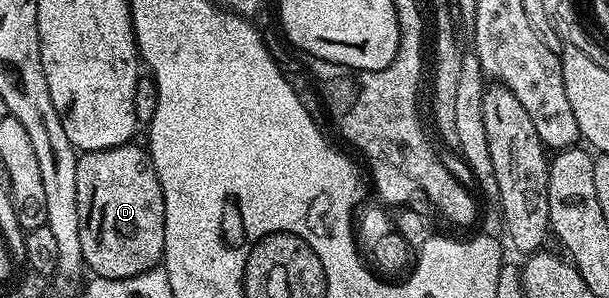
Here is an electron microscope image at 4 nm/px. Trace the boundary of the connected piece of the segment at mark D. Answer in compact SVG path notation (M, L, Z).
M135 143L82 153L76 163L76 203L80 211L80 251L85 268L95 277L128 279L159 268L164 251L164 195L150 154Z

